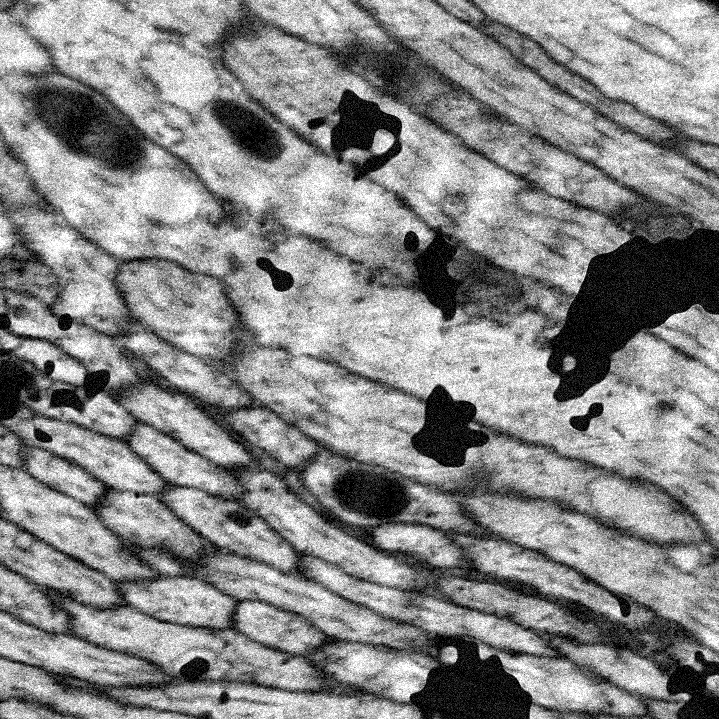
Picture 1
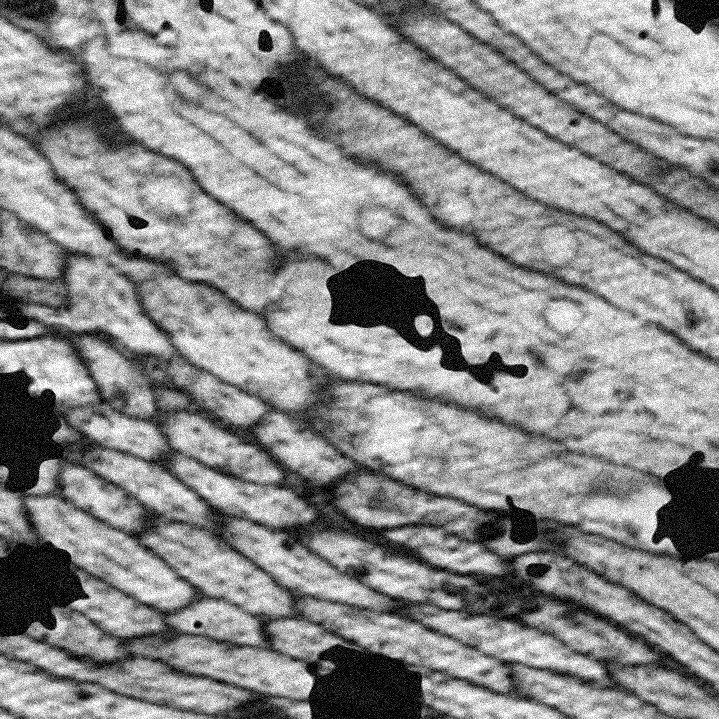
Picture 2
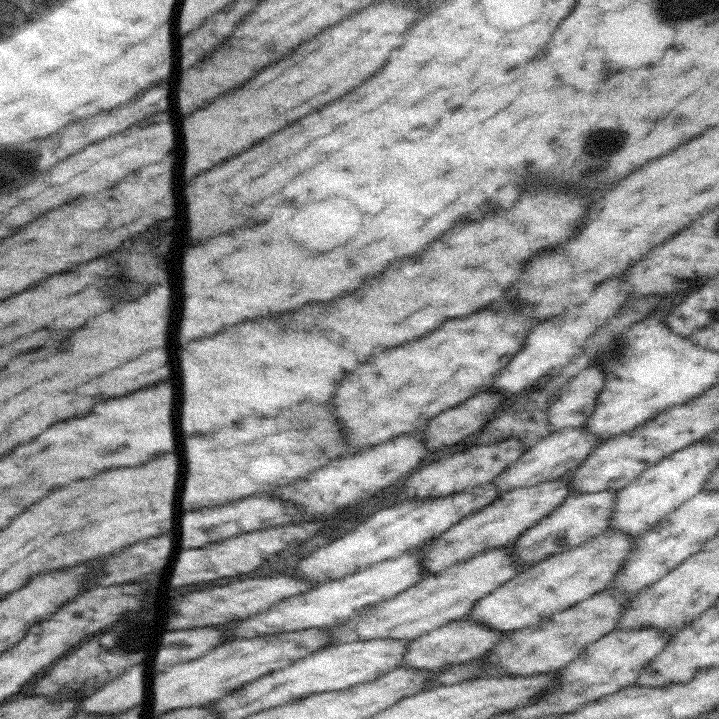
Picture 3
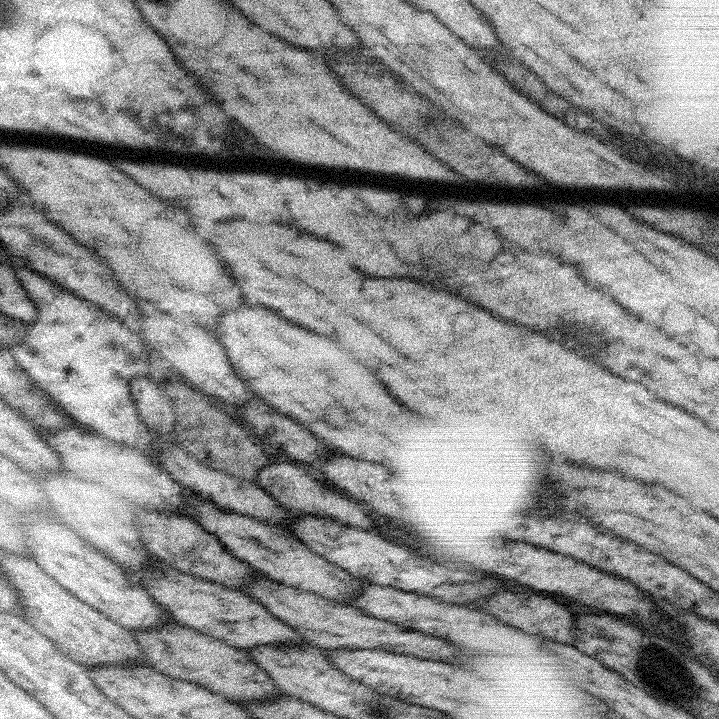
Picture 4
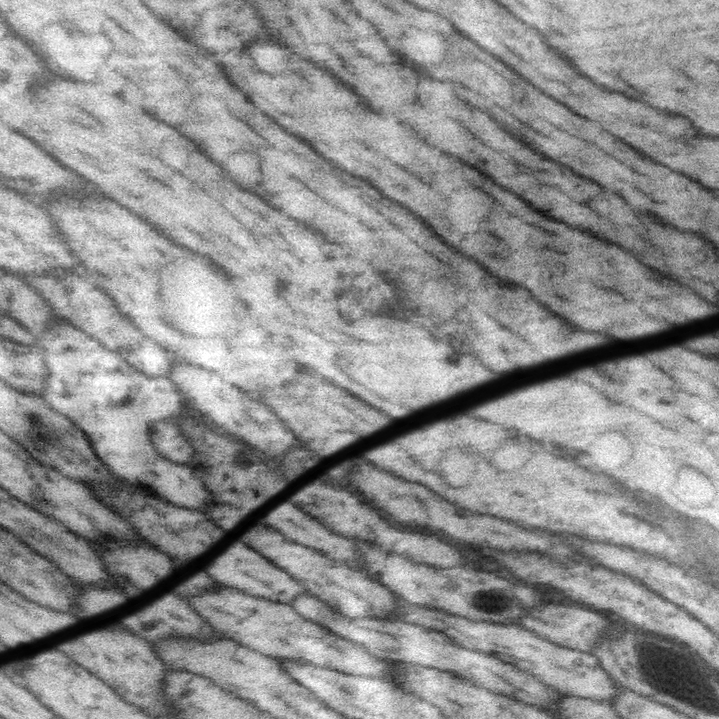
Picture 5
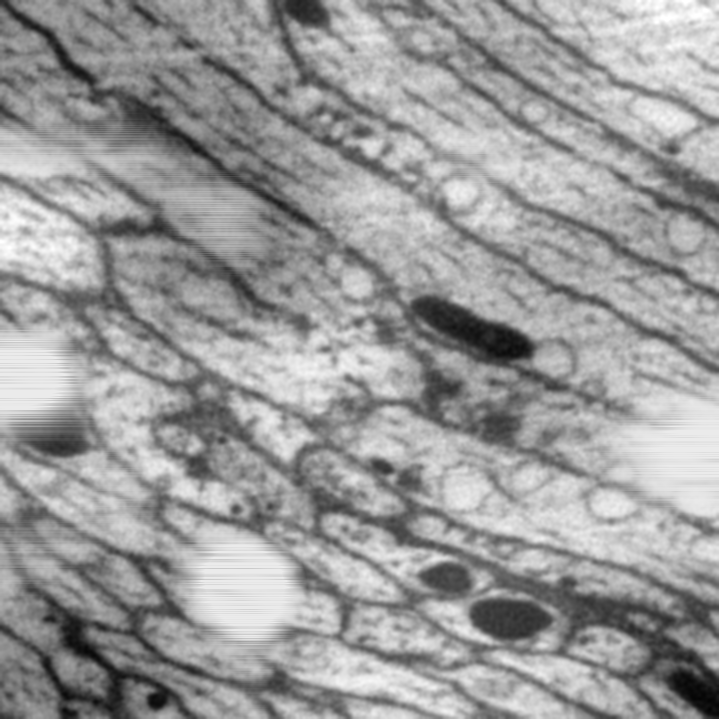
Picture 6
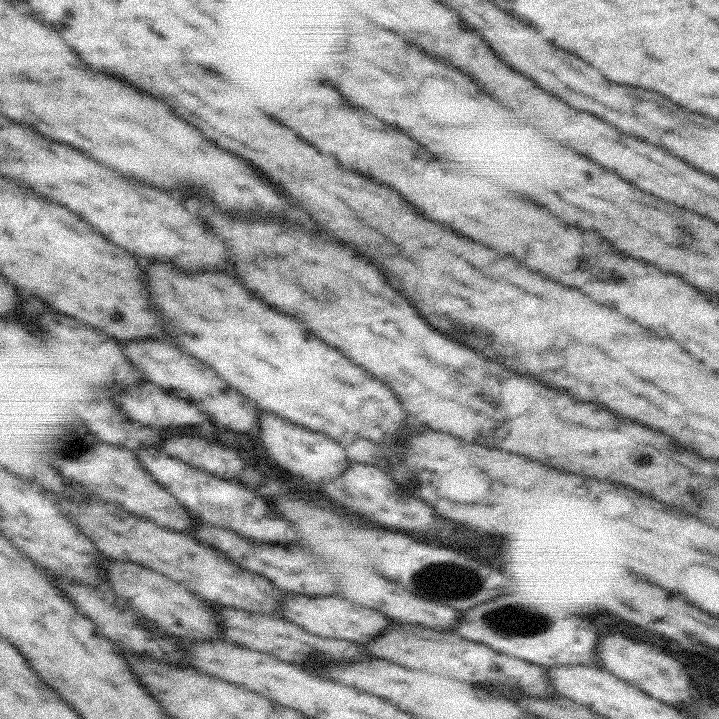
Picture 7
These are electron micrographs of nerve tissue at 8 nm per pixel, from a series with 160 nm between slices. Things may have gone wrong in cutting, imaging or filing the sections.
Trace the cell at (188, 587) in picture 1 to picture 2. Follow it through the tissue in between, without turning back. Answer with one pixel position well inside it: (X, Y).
(218, 620)

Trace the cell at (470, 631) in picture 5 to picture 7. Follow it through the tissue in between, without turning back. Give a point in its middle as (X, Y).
(611, 698)

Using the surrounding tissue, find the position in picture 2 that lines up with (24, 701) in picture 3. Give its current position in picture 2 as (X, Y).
(710, 700)

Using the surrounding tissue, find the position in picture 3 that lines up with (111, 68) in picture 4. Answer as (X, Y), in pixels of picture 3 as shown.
(597, 47)

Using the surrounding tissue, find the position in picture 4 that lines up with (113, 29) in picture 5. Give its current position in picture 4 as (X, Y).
(109, 42)

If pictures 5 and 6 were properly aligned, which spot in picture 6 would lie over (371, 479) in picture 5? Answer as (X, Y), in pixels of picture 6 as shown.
(381, 499)

